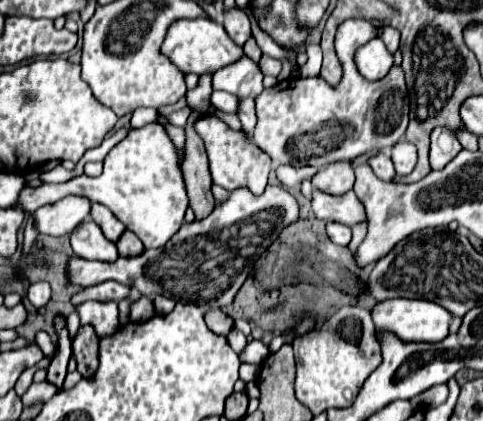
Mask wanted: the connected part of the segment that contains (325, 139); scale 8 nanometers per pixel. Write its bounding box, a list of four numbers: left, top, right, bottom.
[253,20,410,166]

